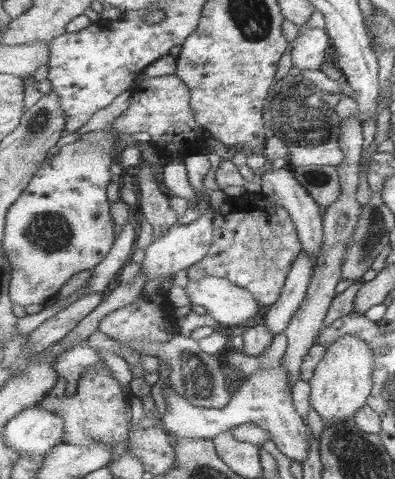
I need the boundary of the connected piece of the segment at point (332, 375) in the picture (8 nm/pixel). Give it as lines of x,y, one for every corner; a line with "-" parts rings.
359,333
348,334
338,338
316,367
315,375
309,380
311,384
310,404
324,420
325,424
353,420
356,411
368,404
373,391
373,373
375,354
370,343

